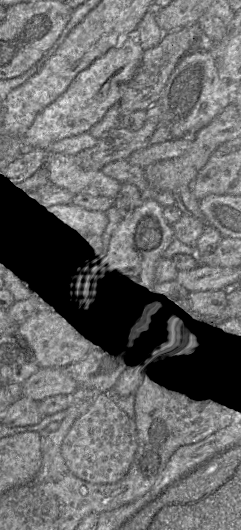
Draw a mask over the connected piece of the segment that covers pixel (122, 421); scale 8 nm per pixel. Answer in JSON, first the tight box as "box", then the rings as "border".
{"box":[62,392,137,483],"border":[[[101,392],[64,438],[62,455],[71,472],[78,478],[90,483],[114,483],[127,474],[137,447],[135,419],[117,405],[112,392]]]}

